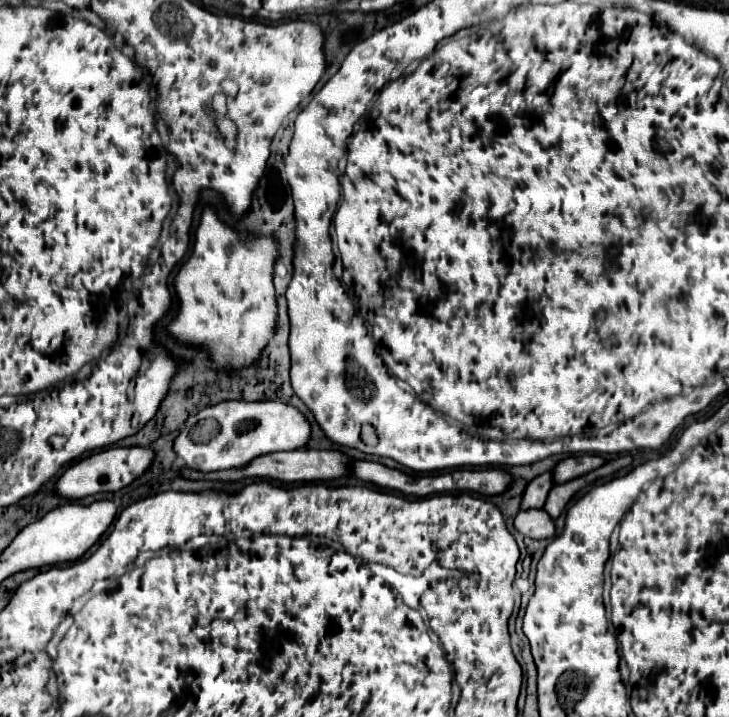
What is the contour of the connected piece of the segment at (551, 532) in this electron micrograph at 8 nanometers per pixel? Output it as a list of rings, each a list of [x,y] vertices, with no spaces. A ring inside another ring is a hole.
[[[543,509],[519,511],[519,515],[515,517],[515,529],[531,539],[555,537],[555,523]]]

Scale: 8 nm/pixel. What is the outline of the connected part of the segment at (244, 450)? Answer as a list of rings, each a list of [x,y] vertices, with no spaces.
[[[221,401],[187,419],[175,439],[175,453],[189,469],[211,473],[245,467],[261,455],[301,449],[309,439],[311,423],[291,405],[281,401]]]

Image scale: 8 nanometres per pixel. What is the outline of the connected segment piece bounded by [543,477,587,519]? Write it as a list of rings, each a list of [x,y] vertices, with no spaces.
[[[577,477],[577,479],[569,481],[569,483],[563,483],[563,485],[555,485],[555,487],[551,489],[551,493],[549,493],[547,503],[545,503],[543,509],[545,509],[553,519],[557,519],[557,517],[563,513],[563,509],[567,507],[567,503],[569,503],[581,489],[585,489],[585,487],[587,487],[587,483],[585,483],[583,477]]]

